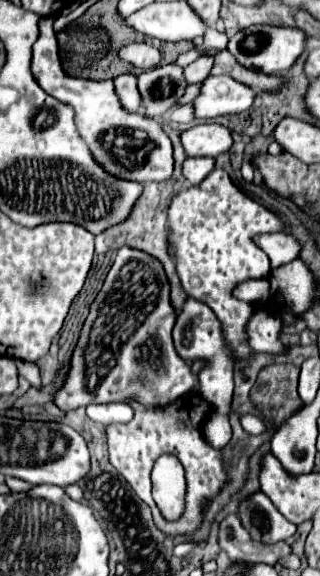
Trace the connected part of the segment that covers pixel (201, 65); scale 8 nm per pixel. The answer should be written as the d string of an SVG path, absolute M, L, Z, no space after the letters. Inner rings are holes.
M201 56L201 58L197 58L193 64L189 64L187 68L183 68L185 82L187 82L187 84L203 82L203 80L209 76L211 66L213 66L213 58L211 58L211 56Z

